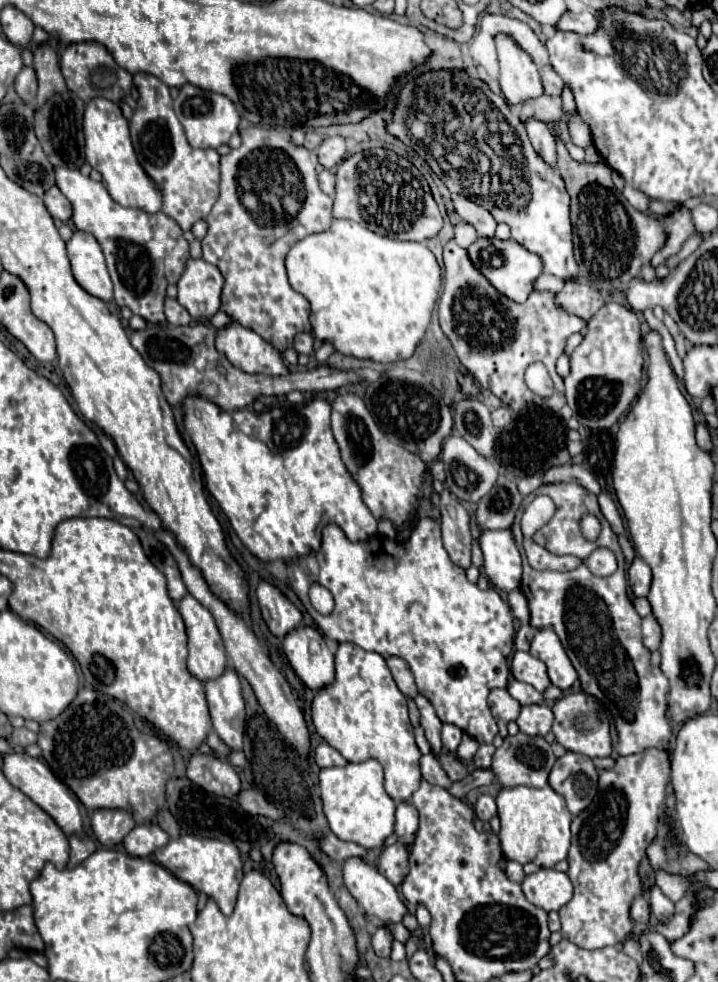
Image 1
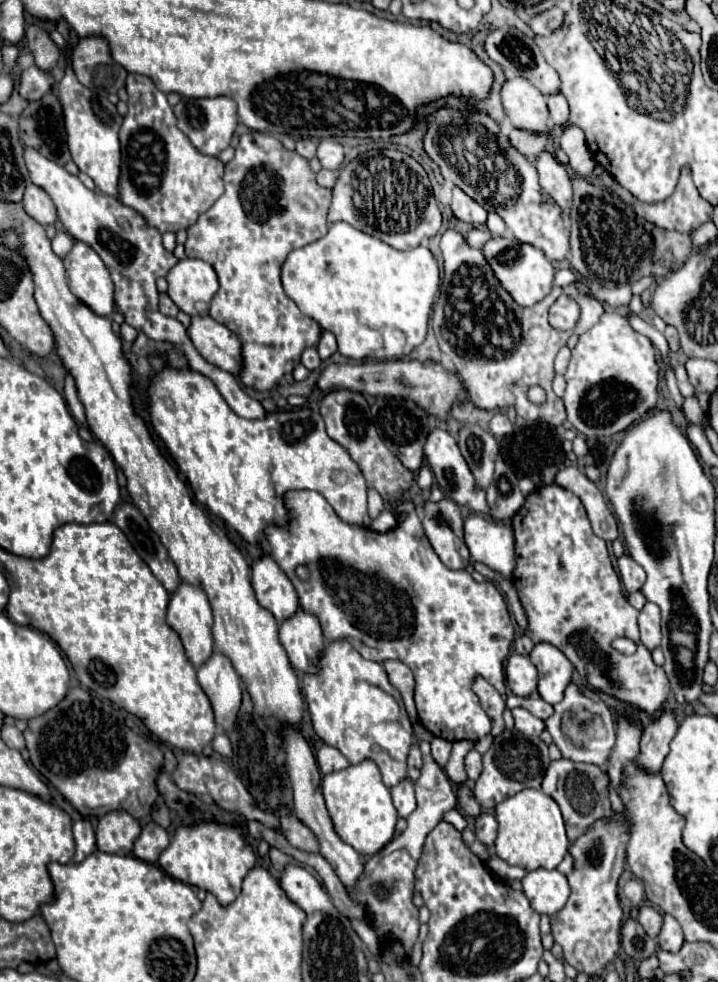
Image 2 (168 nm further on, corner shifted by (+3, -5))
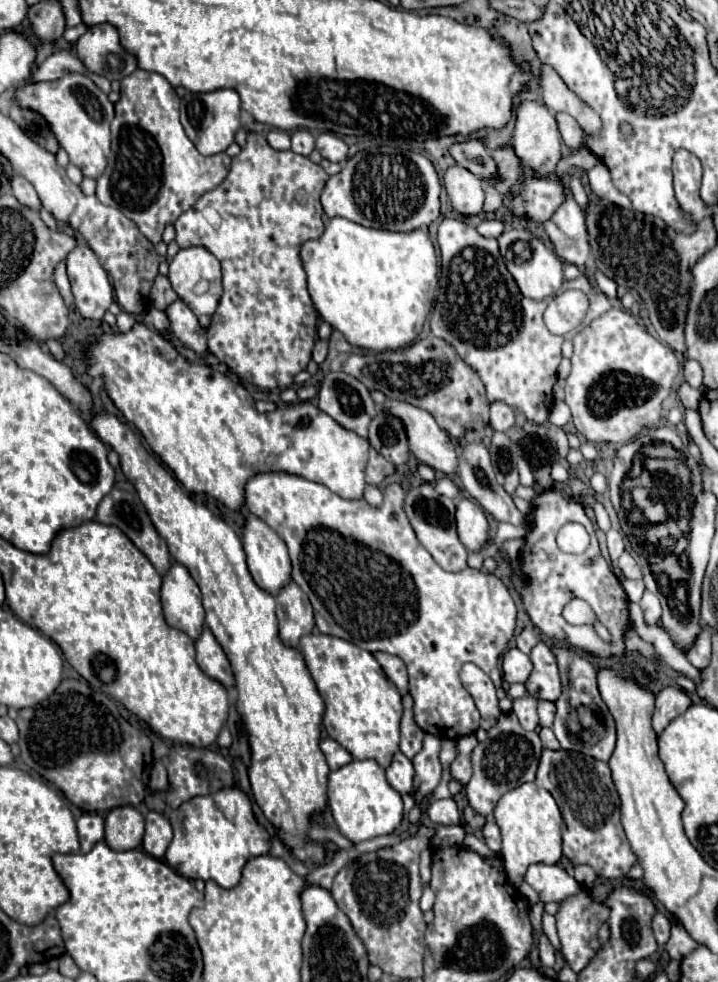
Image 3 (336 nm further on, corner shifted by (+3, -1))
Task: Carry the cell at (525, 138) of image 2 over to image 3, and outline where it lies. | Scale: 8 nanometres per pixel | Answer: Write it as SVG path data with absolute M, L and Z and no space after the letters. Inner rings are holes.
M503 147L503 149L497 149L491 153L495 165L497 165L497 179L491 181L491 185L501 193L501 195L507 195L509 189L519 181L521 173L523 173L523 165L521 161L517 159L515 151L509 149L509 147Z

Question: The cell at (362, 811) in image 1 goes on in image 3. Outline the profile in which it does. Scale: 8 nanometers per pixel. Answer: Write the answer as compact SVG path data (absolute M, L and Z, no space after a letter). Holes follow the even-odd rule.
M353 759L341 769L331 771L327 795L329 795L329 809L337 829L353 843L373 839L379 835L389 835L403 821L401 795L393 791L393 787L389 787L385 779L385 771L373 759L365 759L365 761Z

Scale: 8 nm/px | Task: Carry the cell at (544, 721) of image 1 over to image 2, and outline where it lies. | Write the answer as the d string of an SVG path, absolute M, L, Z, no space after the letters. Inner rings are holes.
M521 707L513 709L511 713L513 713L513 719L515 719L515 729L519 729L523 735L527 735L527 737L539 737L543 733L545 723L539 717L531 715L529 711L525 711Z

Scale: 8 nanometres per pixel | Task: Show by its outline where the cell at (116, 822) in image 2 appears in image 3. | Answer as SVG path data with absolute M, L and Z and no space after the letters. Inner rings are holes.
M115 807L105 819L105 843L115 851L129 851L141 845L145 819L135 807Z

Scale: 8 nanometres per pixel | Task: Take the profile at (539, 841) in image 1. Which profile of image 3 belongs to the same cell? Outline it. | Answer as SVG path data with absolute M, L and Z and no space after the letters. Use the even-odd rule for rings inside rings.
M523 783L513 791L505 793L495 807L495 823L501 829L505 871L509 881L519 889L525 871L533 863L559 863L561 859L561 813L549 791L537 787L535 783Z

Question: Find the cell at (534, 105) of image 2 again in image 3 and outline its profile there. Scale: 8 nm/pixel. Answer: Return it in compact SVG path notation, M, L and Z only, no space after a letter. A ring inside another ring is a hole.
M523 101L517 109L517 123L515 123L515 135L513 135L513 149L519 161L533 169L537 177L551 177L555 173L555 167L561 159L561 135L557 129L557 121L549 109L539 101Z

